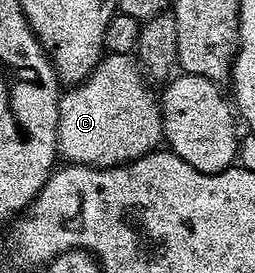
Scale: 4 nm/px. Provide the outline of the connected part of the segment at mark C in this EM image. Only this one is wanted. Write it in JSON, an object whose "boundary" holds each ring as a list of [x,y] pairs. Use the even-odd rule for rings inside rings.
{"boundary":[[[107,54],[99,59],[84,82],[61,92],[58,101],[59,156],[70,165],[117,167],[155,150],[164,139],[162,113],[159,100],[150,92],[149,85],[142,68],[129,54]]]}

